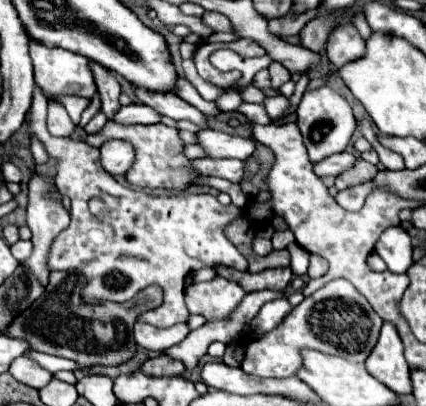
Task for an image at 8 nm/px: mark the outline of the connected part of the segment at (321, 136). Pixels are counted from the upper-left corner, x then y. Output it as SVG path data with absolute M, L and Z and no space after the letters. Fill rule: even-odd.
M320 86L320 88L314 88L314 90L306 90L300 104L298 104L296 114L298 114L296 122L298 122L302 138L306 142L310 162L318 162L318 160L322 160L322 158L326 158L334 152L342 152L348 146L348 142L352 138L352 132L356 130L356 118L352 114L352 108L330 86Z

